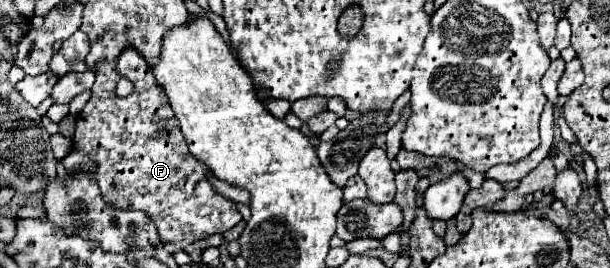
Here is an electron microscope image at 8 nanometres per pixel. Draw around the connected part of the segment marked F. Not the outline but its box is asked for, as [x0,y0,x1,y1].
[61,46,241,252]

